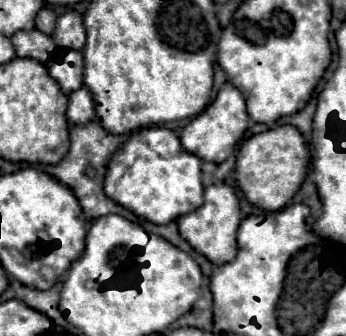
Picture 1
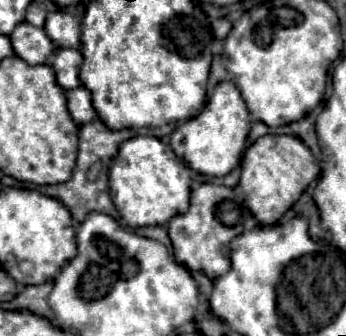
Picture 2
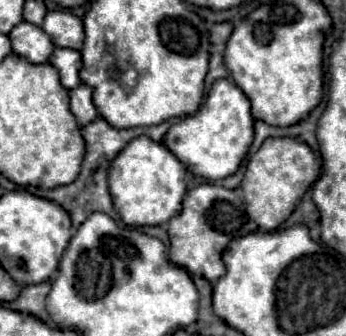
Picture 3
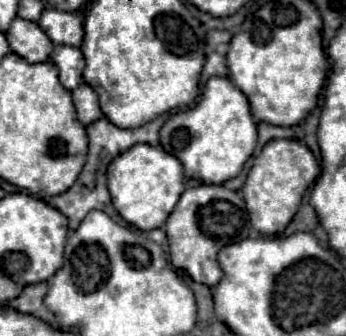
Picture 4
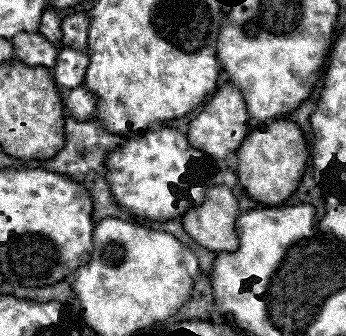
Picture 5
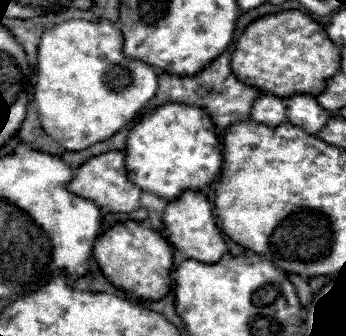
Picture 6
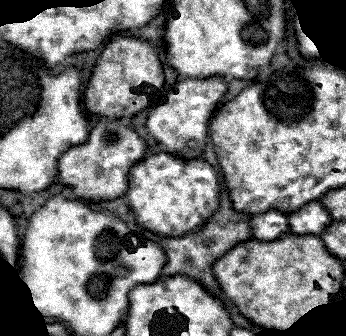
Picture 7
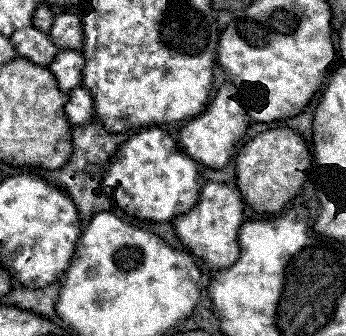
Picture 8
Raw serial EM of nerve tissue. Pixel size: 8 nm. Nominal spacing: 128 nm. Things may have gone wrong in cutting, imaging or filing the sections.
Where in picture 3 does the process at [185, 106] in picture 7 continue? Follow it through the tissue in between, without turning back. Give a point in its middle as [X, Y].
[212, 143]

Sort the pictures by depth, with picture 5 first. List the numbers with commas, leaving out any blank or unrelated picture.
5, 6, 1, 8, 7, 2, 3, 4

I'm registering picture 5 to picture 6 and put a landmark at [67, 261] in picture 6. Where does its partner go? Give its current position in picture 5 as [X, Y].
[302, 226]

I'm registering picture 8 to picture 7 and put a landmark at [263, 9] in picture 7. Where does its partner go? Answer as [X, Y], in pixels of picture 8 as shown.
[276, 17]

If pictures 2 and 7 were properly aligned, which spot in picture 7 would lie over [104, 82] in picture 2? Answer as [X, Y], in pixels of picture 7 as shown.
[280, 192]

